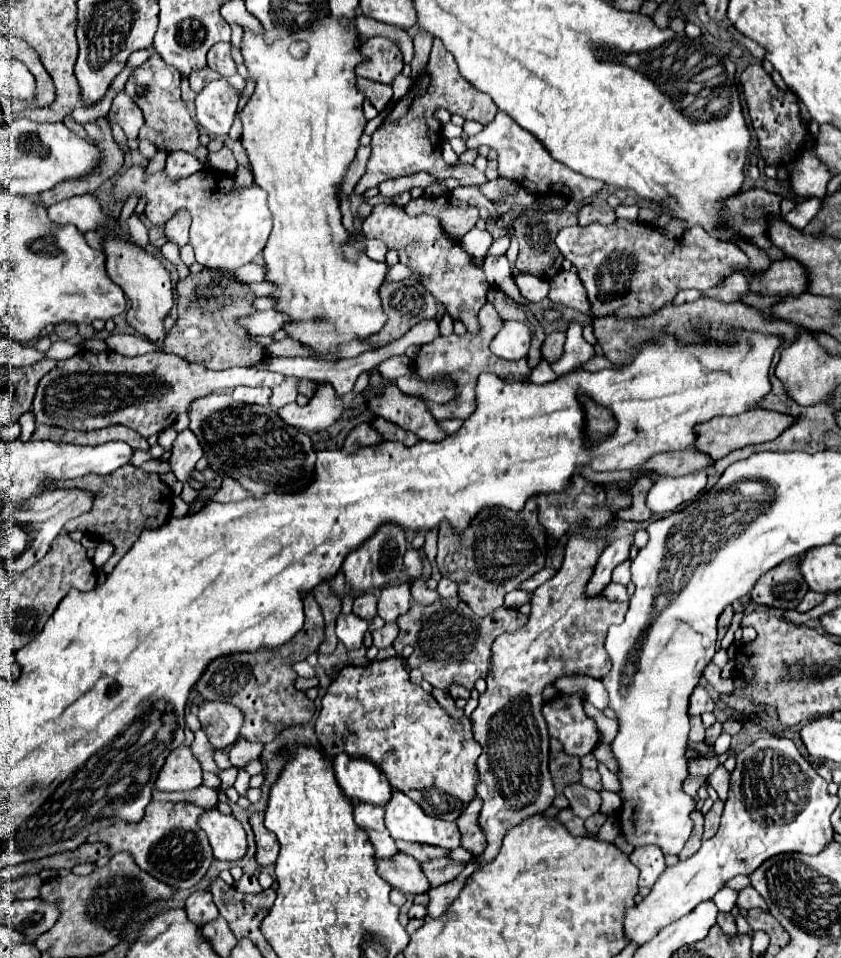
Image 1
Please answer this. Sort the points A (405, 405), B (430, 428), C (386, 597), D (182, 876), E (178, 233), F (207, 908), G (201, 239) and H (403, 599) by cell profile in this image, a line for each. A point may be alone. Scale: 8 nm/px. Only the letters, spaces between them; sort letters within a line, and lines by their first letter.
A B
C H
D
E
F
G

